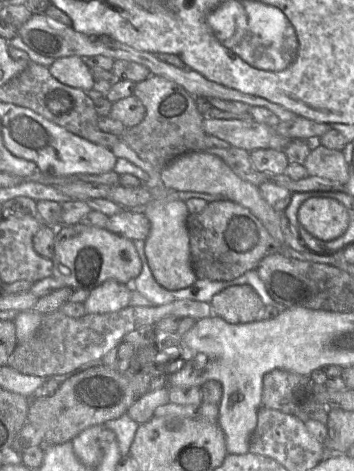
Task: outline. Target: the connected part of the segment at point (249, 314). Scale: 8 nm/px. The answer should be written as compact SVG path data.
M237 284L220 291L213 296L210 306L214 315L234 324L261 319L265 308L258 292L247 284Z

